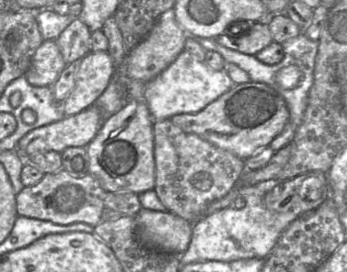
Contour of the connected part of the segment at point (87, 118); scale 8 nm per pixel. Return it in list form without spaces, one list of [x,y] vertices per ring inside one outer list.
[[[92,105],[76,115],[65,116],[30,131],[19,140],[16,151],[26,160],[35,152],[51,150],[62,153],[69,147],[87,147],[100,131],[103,122],[100,108]]]

